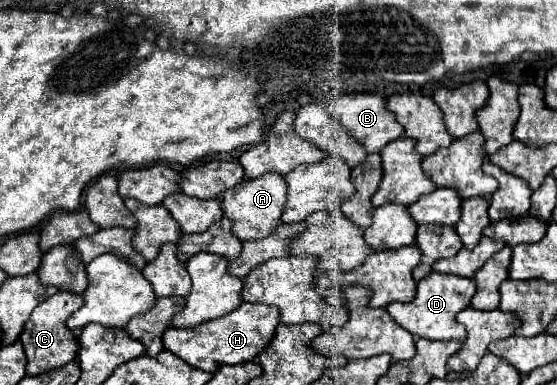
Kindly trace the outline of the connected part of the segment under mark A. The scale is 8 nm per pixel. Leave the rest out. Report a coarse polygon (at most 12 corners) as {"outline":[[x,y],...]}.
{"outline":[[280,173],[228,189],[222,211],[240,241],[280,225],[288,183]]}

